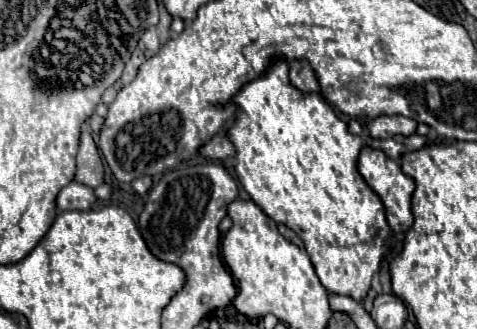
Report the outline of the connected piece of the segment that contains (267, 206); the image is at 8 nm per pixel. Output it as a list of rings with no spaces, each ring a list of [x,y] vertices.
[[[275,60],[261,78],[245,84],[235,96],[235,102],[239,110],[229,128],[229,136],[237,150],[235,174],[239,182],[269,218],[289,226],[295,230],[295,234],[299,234],[305,250],[311,256],[315,272],[329,294],[349,296],[357,302],[363,302],[371,290],[371,278],[379,272],[381,262],[389,252],[387,242],[391,238],[391,228],[385,220],[385,208],[379,196],[365,184],[357,170],[357,156],[363,146],[373,146],[395,148],[395,160],[401,160],[403,154],[421,150],[441,138],[413,134],[409,138],[395,136],[389,140],[373,140],[365,136],[353,136],[349,134],[347,124],[333,112],[321,94],[301,94],[289,84],[285,60]]]

